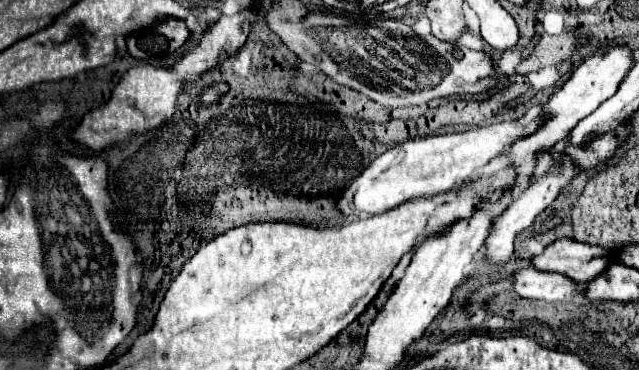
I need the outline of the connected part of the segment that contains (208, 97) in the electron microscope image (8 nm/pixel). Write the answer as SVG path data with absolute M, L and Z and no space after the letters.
M213 82L207 90L203 90L201 102L203 102L203 104L213 104L213 102L217 102L217 98L219 98L221 94L225 94L225 92L227 92L227 84L217 84L217 82Z

